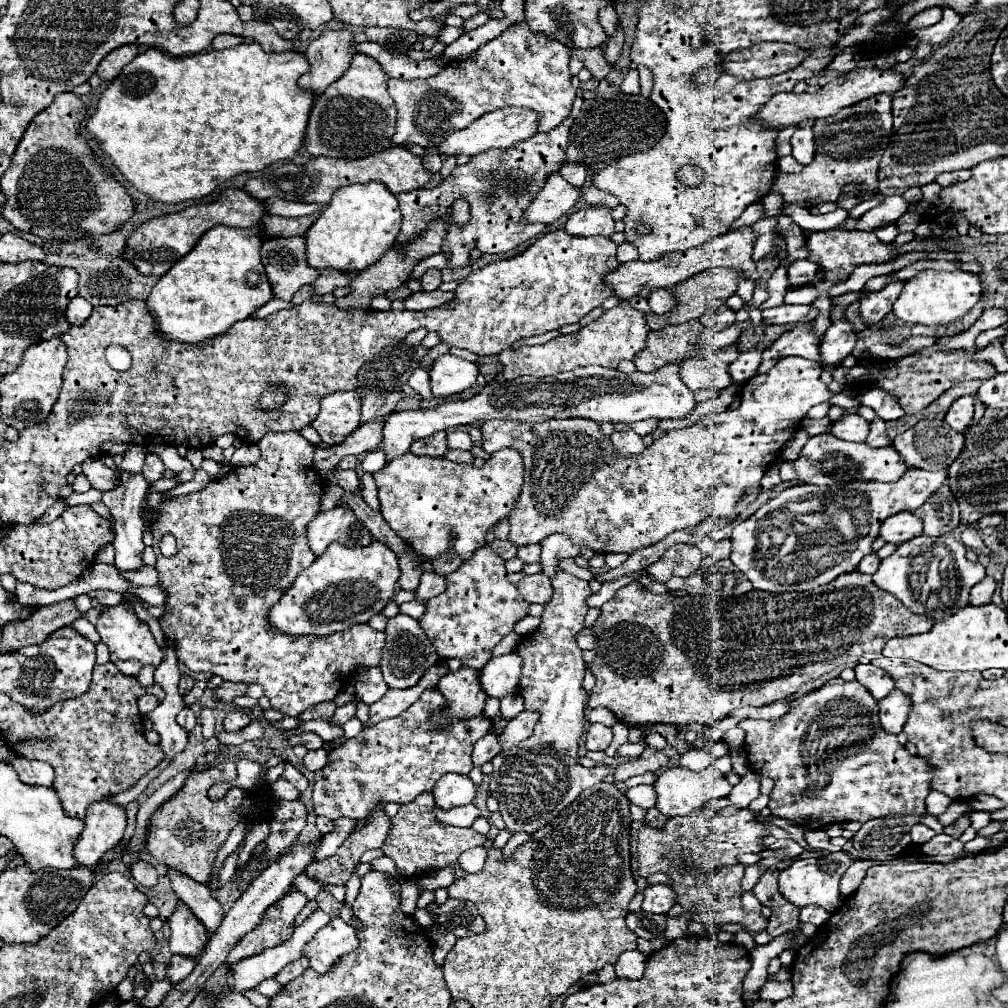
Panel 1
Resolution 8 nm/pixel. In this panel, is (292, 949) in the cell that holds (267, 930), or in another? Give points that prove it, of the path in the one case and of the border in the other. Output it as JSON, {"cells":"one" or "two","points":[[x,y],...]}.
{"cells":"two","points":[[229,966],[237,963],[240,959],[251,957],[264,949],[284,943],[284,941],[291,937],[294,928]]}

